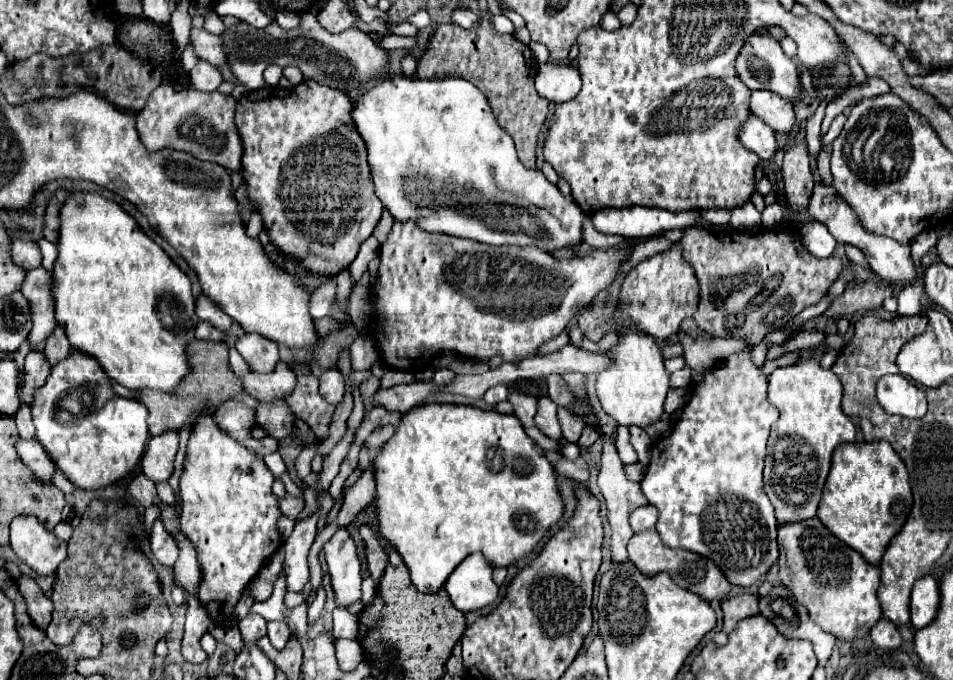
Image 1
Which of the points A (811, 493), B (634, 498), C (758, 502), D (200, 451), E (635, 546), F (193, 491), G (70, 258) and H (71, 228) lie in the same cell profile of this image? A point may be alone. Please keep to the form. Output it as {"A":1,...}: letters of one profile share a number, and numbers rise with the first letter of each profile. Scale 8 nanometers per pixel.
{"A":1,"B":2,"C":3,"D":4,"E":5,"F":4,"G":6,"H":6}

